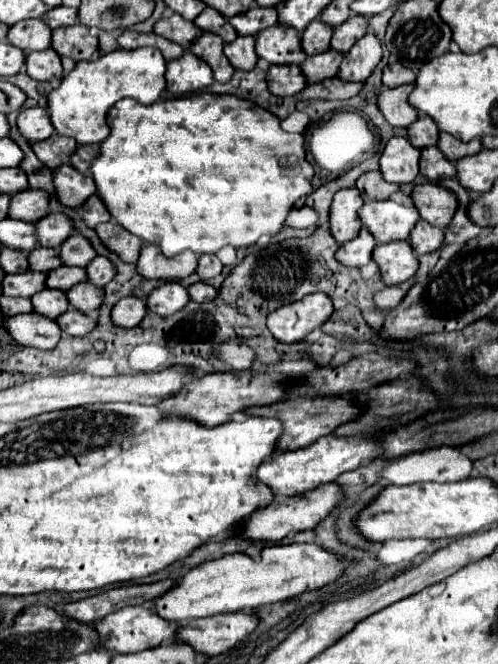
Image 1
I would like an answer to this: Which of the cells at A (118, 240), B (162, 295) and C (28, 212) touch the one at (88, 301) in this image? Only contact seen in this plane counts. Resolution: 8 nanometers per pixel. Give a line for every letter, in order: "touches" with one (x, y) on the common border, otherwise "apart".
A: apart
B: apart
C: apart

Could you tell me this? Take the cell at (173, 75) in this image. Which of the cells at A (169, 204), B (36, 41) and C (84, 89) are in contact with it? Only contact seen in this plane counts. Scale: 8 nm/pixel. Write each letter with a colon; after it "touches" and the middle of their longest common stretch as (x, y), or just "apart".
A: touches (186, 93)
B: apart
C: touches (165, 78)

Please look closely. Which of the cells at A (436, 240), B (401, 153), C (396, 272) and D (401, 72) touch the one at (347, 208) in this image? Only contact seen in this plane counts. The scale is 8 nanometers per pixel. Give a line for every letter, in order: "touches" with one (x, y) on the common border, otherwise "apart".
A: apart
B: apart
C: apart
D: apart

